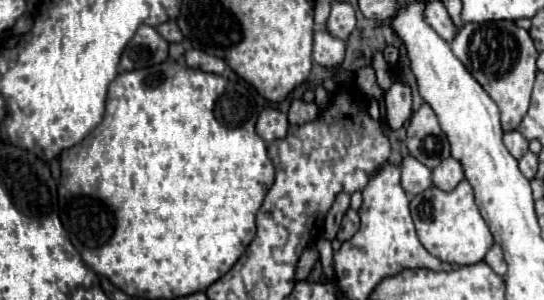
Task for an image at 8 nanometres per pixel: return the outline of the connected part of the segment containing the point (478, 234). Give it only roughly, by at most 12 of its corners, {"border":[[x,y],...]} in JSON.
{"border":[[461,180],[409,196],[425,250],[449,264],[481,262],[493,236]]}

